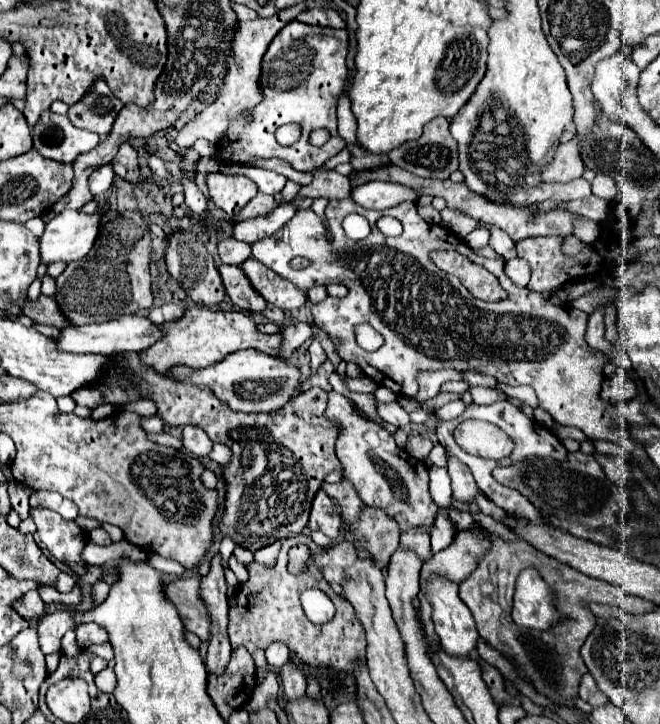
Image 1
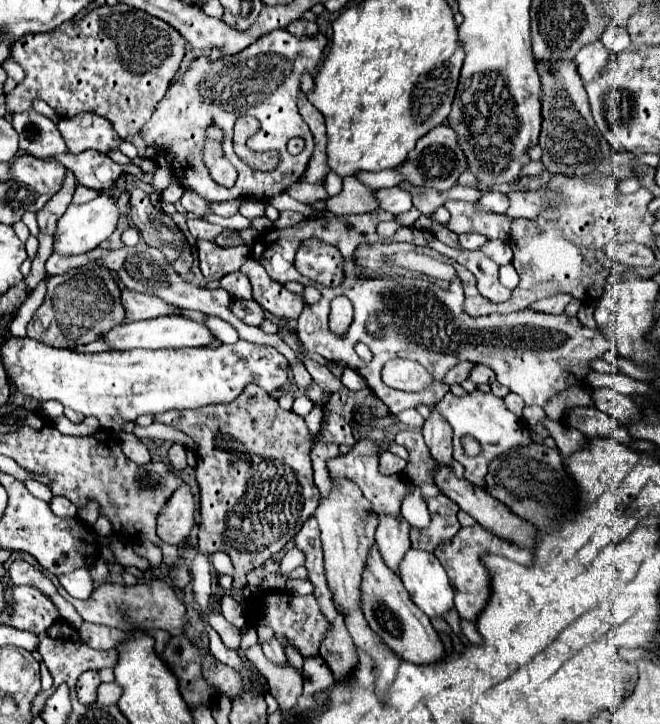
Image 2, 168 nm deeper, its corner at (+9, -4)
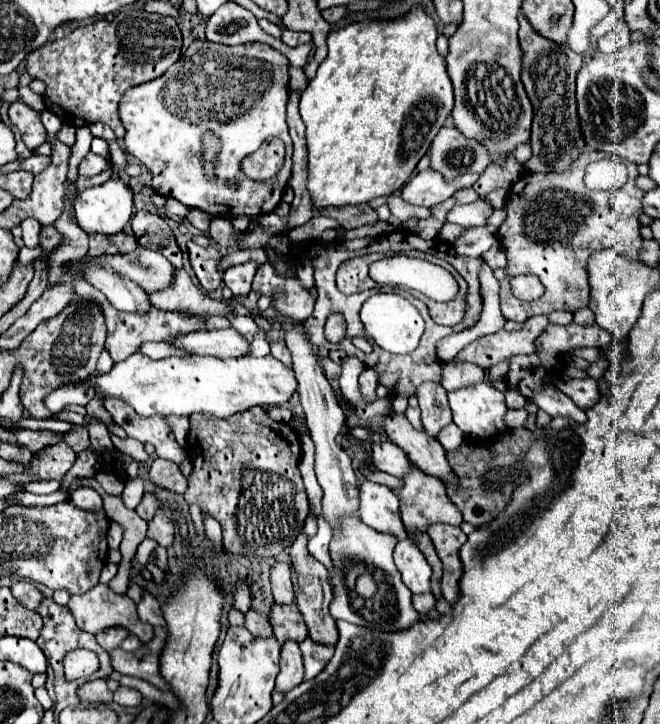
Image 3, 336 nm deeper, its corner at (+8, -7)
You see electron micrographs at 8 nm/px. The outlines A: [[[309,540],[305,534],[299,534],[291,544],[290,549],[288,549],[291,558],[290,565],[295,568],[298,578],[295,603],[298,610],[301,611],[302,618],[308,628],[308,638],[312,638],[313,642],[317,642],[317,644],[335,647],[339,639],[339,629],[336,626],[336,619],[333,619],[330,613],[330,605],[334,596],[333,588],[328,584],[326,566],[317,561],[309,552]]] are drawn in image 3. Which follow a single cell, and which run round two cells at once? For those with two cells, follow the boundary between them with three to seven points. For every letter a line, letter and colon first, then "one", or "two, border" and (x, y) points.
A: one

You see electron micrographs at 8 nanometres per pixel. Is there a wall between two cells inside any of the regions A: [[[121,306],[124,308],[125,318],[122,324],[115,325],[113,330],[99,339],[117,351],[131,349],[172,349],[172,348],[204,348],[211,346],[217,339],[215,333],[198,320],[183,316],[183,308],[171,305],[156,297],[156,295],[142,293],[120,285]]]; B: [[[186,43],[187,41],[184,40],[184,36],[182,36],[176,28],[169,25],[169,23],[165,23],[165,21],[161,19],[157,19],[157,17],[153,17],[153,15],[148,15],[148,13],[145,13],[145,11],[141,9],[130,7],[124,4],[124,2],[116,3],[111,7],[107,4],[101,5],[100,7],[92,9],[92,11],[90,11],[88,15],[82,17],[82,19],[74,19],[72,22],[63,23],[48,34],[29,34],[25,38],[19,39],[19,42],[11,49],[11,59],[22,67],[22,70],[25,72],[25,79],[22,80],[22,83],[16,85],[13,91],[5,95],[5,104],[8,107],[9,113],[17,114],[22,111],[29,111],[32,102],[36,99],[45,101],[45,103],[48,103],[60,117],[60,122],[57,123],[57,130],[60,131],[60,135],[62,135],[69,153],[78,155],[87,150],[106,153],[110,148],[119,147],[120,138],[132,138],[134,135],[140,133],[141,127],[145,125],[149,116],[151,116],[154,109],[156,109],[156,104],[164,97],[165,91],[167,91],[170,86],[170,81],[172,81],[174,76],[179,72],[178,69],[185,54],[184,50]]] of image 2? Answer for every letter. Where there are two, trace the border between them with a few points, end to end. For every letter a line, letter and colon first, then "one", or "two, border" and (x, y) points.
A: two, border (181, 313), (156, 316), (122, 324)
B: two, border (60, 118), (70, 118), (80, 112), (91, 111), (105, 118), (119, 138)

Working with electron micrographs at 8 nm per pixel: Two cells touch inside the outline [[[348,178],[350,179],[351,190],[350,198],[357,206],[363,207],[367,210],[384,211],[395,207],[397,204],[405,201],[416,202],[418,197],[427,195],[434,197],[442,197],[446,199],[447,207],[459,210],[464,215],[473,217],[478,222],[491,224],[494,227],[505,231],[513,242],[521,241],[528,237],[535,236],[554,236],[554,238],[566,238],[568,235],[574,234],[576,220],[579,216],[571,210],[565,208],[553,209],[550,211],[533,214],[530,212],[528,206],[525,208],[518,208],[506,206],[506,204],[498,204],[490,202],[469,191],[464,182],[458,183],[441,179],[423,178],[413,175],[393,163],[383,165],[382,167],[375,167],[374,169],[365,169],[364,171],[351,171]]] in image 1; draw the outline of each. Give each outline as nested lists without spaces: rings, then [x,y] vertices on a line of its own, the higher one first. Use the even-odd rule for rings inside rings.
[[[393,163],[389,165],[383,165],[382,167],[375,167],[374,169],[365,169],[364,171],[351,171],[348,178],[350,179],[351,187],[358,187],[359,185],[364,185],[369,181],[379,180],[379,181],[389,181],[391,183],[398,183],[404,185],[406,188],[412,188],[417,193],[418,197],[427,195],[434,197],[442,197],[446,199],[447,207],[459,210],[464,213],[464,215],[473,217],[473,219],[478,222],[491,224],[494,227],[505,231],[507,235],[513,240],[513,242],[521,241],[528,237],[535,236],[554,236],[554,238],[566,238],[568,235],[574,234],[576,220],[579,216],[571,210],[566,210],[565,208],[553,209],[550,211],[533,214],[530,212],[528,206],[525,208],[518,208],[512,206],[506,206],[506,204],[498,204],[490,202],[487,199],[481,197],[469,191],[469,188],[465,186],[464,182],[458,183],[441,179],[430,179],[423,178],[413,175]]]
[[[369,181],[351,190],[350,198],[357,206],[367,210],[384,211],[405,201],[418,201],[417,193],[412,188],[406,188],[389,181]]]

